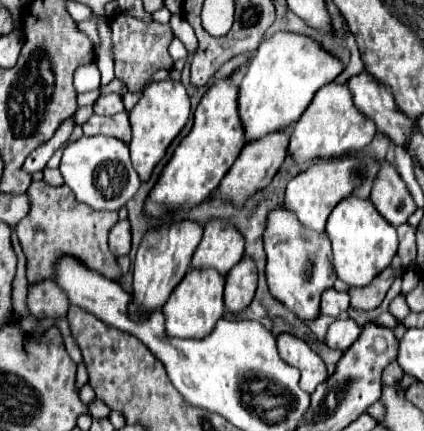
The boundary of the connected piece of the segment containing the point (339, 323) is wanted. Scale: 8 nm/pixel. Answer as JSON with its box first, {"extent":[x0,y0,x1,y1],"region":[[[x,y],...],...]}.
{"extent":[326,317,362,351],"region":[[[350,317],[336,319],[326,333],[326,345],[332,349],[344,351],[348,345],[352,345],[360,337],[360,331],[362,331],[362,325],[358,325],[354,319]]]}

